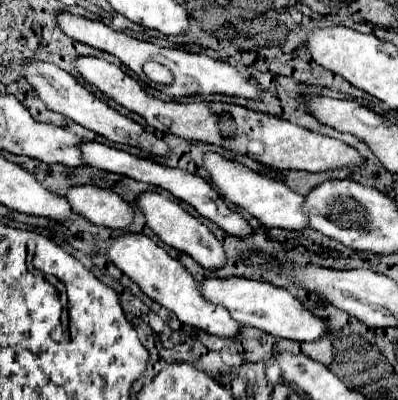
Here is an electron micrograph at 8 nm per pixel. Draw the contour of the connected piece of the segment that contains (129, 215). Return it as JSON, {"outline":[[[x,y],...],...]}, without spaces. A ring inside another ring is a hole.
{"outline":[[[94,185],[72,187],[66,193],[72,211],[82,215],[100,227],[126,229],[134,223],[134,209],[120,195],[110,189],[100,189]]]}

